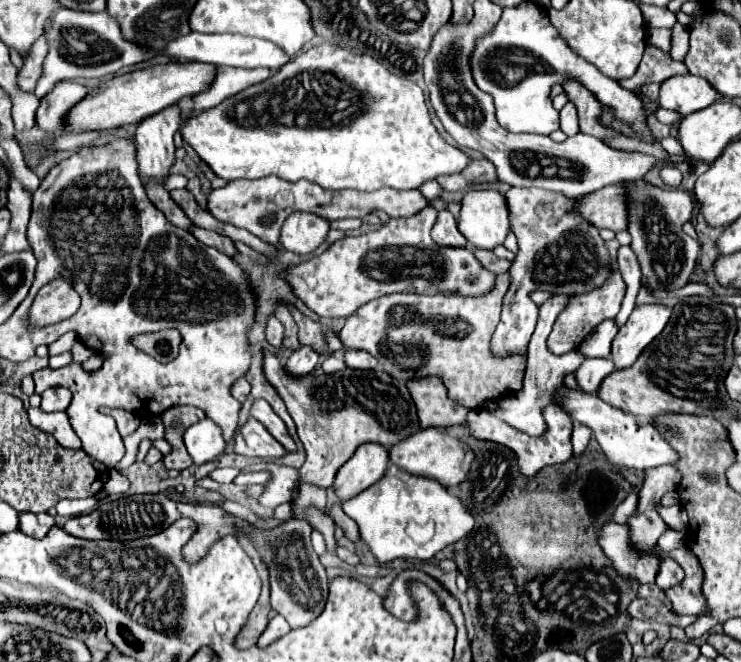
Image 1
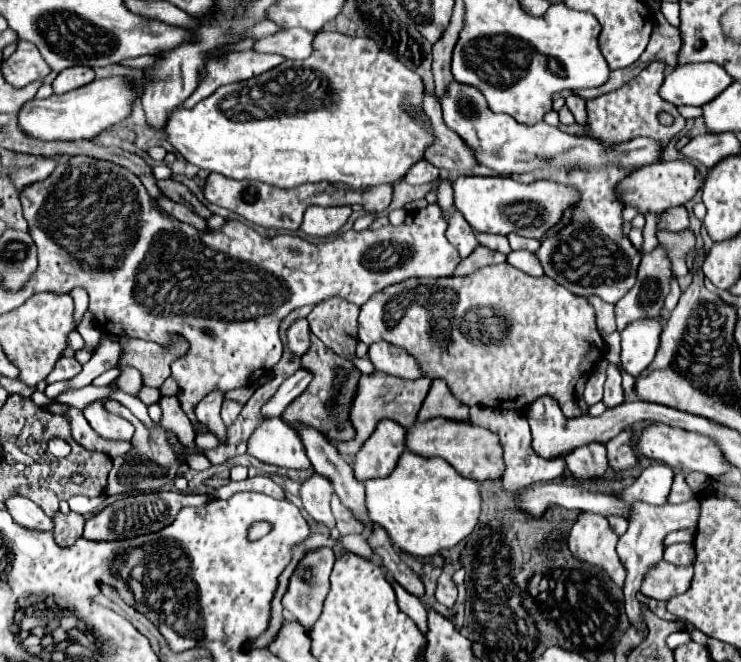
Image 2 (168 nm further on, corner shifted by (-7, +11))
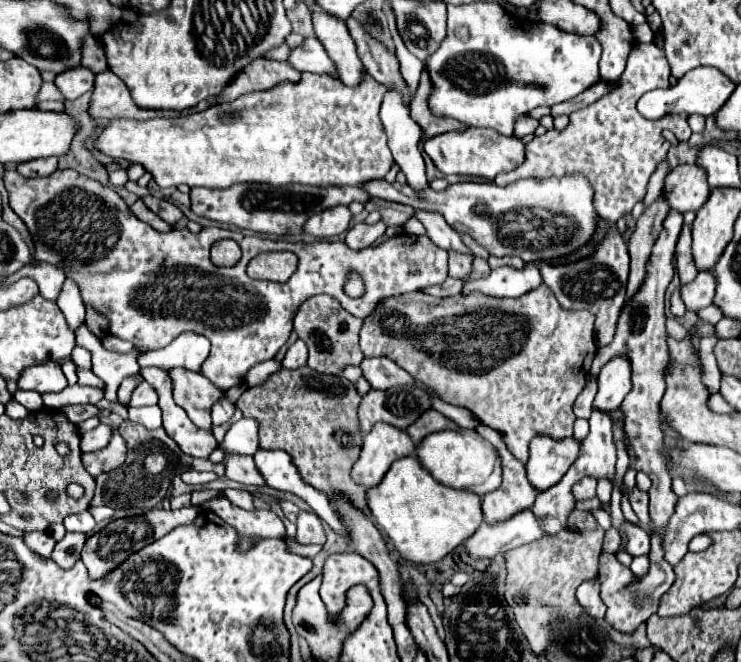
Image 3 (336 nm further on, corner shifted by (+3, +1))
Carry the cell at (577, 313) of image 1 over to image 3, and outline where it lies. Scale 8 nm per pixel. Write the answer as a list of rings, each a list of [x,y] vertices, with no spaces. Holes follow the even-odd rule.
[[[545,284],[519,298],[491,298],[475,292],[469,296],[435,298],[411,292],[387,298],[365,318],[359,348],[365,358],[385,356],[397,362],[417,382],[437,392],[441,400],[471,410],[485,426],[499,432],[509,452],[525,464],[529,442],[535,436],[545,434],[553,440],[573,436],[575,414],[571,406],[585,388],[597,352],[593,322],[595,314],[589,310],[563,310]]]

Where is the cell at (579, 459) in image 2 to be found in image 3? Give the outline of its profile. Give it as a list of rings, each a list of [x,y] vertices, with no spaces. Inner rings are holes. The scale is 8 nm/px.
[[[583,478],[581,482],[577,482],[573,486],[573,496],[577,500],[587,500],[587,498],[593,498],[595,496],[595,486],[597,482],[593,482],[593,478]]]

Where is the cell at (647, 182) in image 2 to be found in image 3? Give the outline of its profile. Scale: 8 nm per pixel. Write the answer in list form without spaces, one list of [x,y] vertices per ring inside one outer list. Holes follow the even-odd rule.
[[[681,164],[667,174],[665,192],[669,208],[677,212],[697,212],[709,198],[711,188],[705,182],[705,170],[697,164]]]

